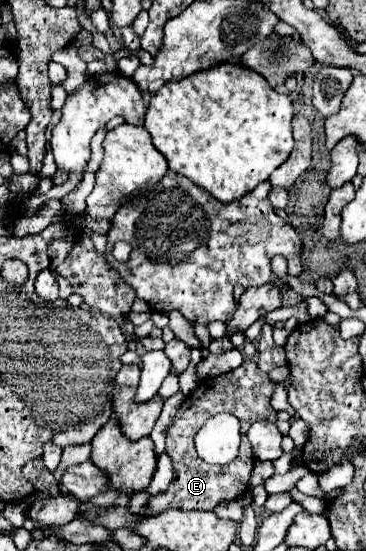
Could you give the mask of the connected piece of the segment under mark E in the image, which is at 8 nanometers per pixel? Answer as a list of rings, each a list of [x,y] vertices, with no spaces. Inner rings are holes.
[[[245,361],[241,367],[221,375],[221,377],[211,377],[203,379],[199,387],[185,397],[181,403],[175,419],[171,421],[167,429],[167,439],[165,439],[165,451],[171,457],[173,463],[173,479],[169,487],[157,495],[153,495],[147,503],[147,509],[151,513],[163,513],[167,509],[179,509],[179,511],[213,511],[221,501],[233,501],[241,497],[247,487],[249,487],[249,475],[253,471],[253,453],[251,453],[251,443],[247,441],[247,429],[251,423],[257,419],[269,419],[277,421],[277,413],[269,405],[273,393],[273,383],[269,381],[267,373],[263,373],[255,361]],[[217,411],[233,411],[237,419],[241,419],[241,447],[237,459],[233,459],[225,467],[209,467],[207,463],[201,463],[201,458],[197,455],[194,438],[197,427],[205,423],[205,415],[217,415]]]

